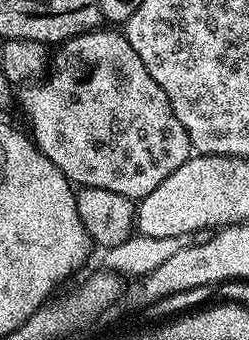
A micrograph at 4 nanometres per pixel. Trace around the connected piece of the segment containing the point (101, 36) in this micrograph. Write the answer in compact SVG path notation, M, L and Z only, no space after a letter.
M117 29L90 30L61 43L55 54L53 51L45 77L23 85L19 94L17 91L16 102L22 105L34 145L71 183L79 187L108 188L108 192L120 192L120 196L141 200L160 180L168 180L180 164L191 158L192 147L184 124L176 120L172 104L168 104L168 96L164 96L164 88L152 80L148 68L144 68L144 60L136 56L136 48L128 44L125 33L118 31L117 34L114 30Z

